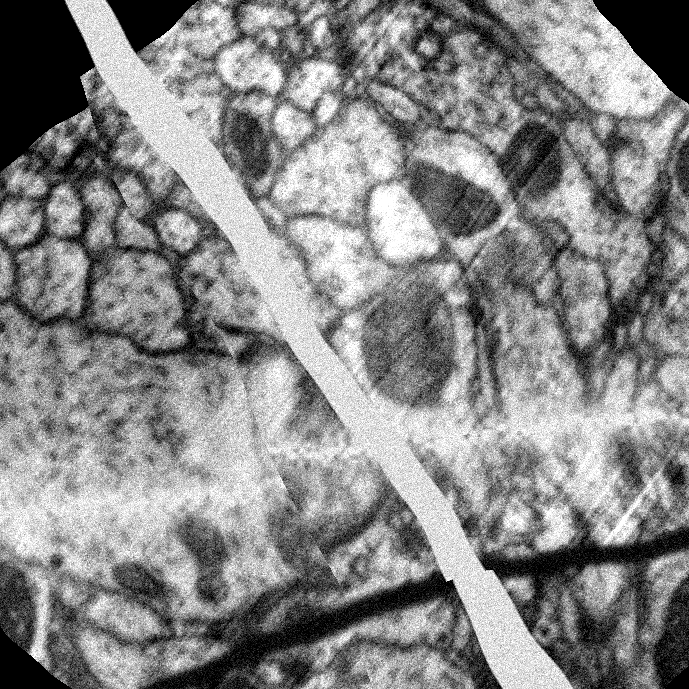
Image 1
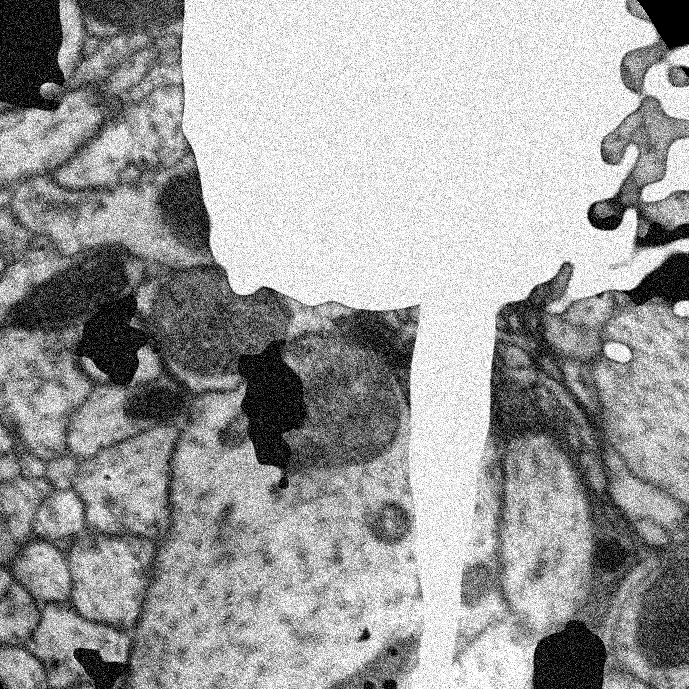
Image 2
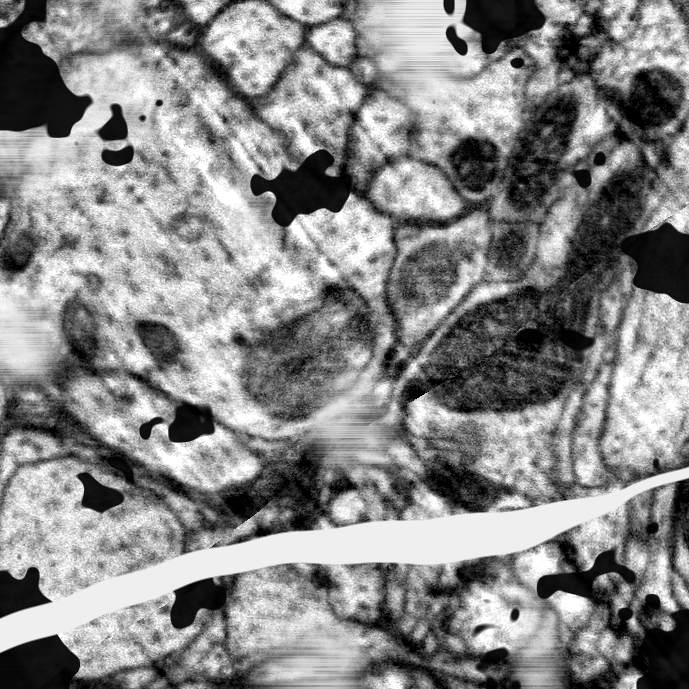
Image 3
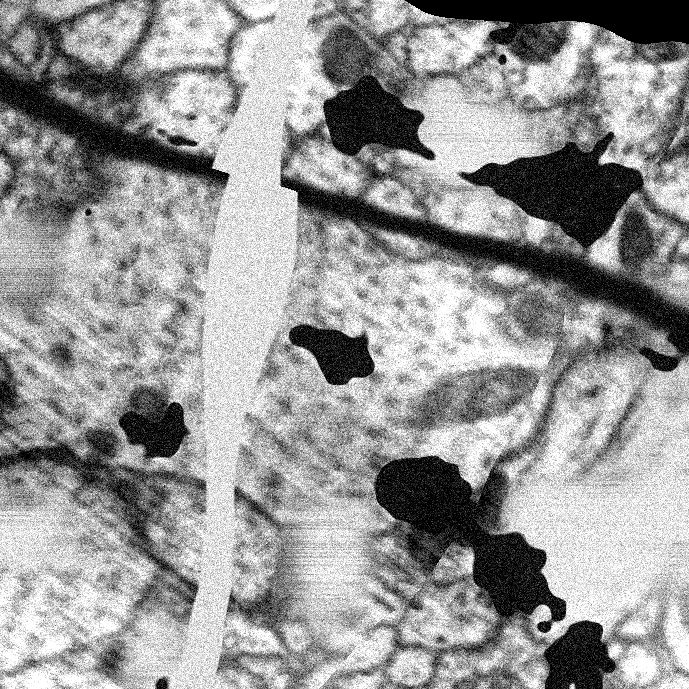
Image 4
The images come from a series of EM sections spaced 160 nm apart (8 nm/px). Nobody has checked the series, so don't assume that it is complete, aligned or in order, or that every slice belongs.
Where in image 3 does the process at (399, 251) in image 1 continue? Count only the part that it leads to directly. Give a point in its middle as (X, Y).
(409, 190)

